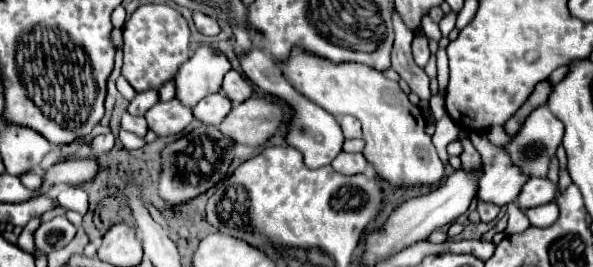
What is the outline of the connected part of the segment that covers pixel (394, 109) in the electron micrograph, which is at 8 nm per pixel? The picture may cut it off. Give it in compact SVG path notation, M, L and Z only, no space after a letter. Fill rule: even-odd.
M294 46L290 56L278 62L278 68L284 74L284 78L300 94L304 94L306 98L310 98L312 102L316 102L318 106L328 110L332 116L350 114L350 116L356 116L360 120L362 132L364 132L364 142L366 142L364 156L374 166L378 176L386 178L392 184L404 184L404 186L438 184L444 178L444 164L438 158L436 148L434 148L430 136L424 132L424 128L426 128L424 112L408 100L408 96L402 92L398 82L388 80L382 72L372 70L370 66L364 66L364 64L356 64L356 62L328 62L326 58L320 58L316 54L308 54L300 46Z

